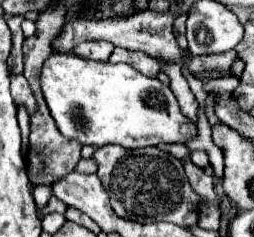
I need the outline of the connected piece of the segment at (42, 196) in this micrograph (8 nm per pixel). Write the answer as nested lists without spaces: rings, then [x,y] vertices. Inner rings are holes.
[[[40,184],[40,186],[34,186],[34,200],[36,200],[36,206],[38,206],[38,210],[42,210],[46,204],[48,204],[48,200],[50,200],[50,196],[52,196],[52,190],[50,190],[50,186],[44,186],[44,184]]]

